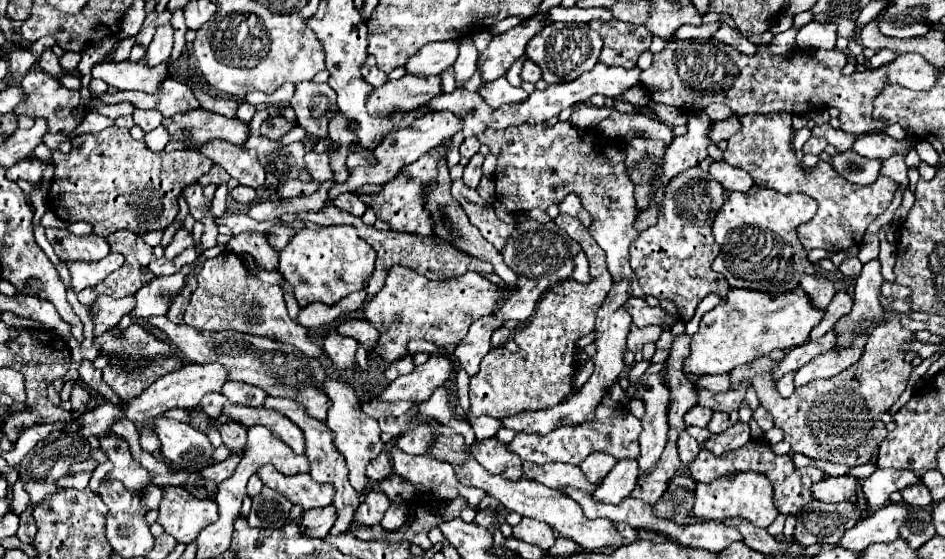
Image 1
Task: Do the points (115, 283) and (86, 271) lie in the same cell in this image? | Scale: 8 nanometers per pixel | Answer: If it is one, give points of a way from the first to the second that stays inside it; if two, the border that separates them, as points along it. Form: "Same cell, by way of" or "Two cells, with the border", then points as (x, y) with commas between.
Two cells, with the border (78, 294), (84, 288), (95, 286), (97, 283), (102, 282), (108, 274), (122, 266), (123, 257), (121, 257), (121, 254), (111, 251)

